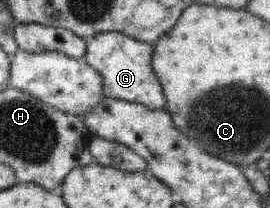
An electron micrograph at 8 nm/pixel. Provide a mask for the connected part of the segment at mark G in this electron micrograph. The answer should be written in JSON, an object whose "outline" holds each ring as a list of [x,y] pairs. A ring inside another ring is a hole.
{"outline":[[[116,31],[102,32],[86,41],[84,60],[103,80],[104,97],[138,103],[148,109],[165,109],[166,97],[152,69],[154,45],[141,42]]]}

